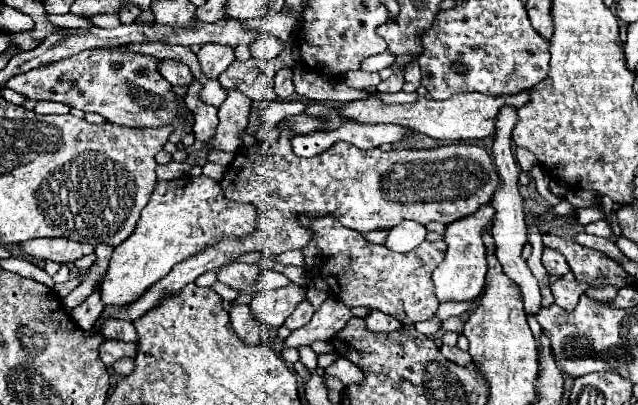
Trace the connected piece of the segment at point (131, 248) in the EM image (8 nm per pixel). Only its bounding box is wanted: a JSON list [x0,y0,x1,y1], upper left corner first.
[100,176,258,308]

